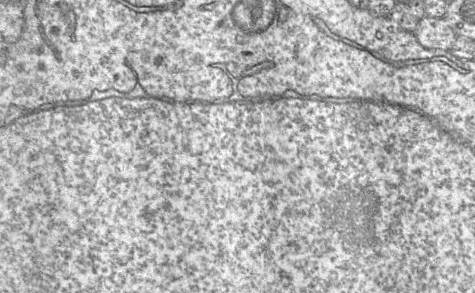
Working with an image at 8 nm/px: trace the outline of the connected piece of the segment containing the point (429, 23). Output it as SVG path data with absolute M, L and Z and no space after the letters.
M424 16L418 22L414 34L419 43L427 49L448 50L458 37L443 18Z

